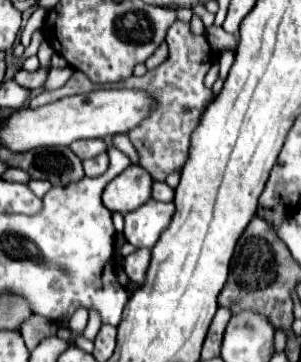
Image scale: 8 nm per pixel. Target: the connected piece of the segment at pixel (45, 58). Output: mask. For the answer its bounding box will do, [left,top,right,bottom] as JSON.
[37,41,54,68]

